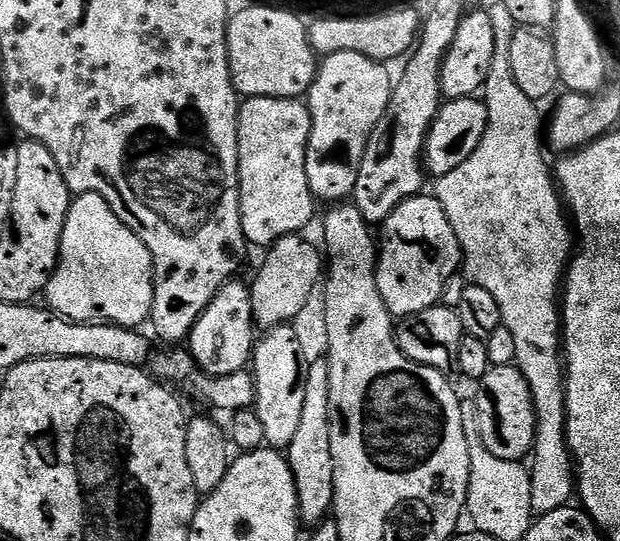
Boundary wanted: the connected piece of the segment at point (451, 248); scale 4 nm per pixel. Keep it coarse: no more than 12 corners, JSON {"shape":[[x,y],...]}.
{"shape":[[440,201],[390,212],[376,283],[403,320],[437,305],[462,266]]}

